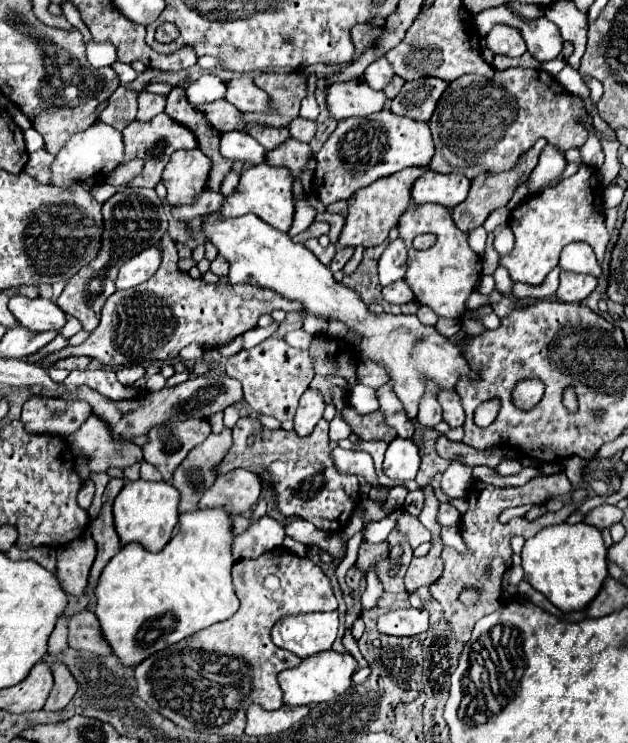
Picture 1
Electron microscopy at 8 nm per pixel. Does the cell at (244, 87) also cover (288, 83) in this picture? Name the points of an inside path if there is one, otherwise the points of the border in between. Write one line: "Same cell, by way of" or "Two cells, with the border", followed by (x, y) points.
Two cells, with the border (243, 113), (268, 113), (274, 110), (273, 102), (271, 101), (270, 96), (268, 96), (268, 93), (263, 88), (260, 88), (254, 82), (254, 74)

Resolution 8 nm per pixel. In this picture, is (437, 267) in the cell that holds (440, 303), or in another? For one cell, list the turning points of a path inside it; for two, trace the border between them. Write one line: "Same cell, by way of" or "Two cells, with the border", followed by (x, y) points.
Same cell, by way of (437, 277)

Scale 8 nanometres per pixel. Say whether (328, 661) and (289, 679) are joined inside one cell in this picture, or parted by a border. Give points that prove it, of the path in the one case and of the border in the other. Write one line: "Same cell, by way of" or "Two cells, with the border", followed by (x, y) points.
Same cell, by way of (304, 681)

